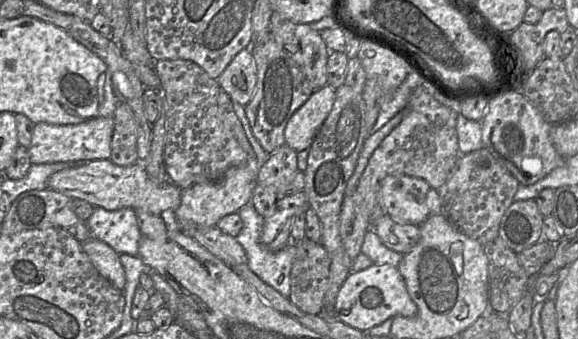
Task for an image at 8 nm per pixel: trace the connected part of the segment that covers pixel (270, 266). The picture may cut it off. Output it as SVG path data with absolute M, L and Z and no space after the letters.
M252 202L244 205L238 212L243 227L235 239L244 248L250 269L265 283L284 297L291 294L291 269L296 255L295 241L279 251L271 251L261 242L265 219L258 214Z

